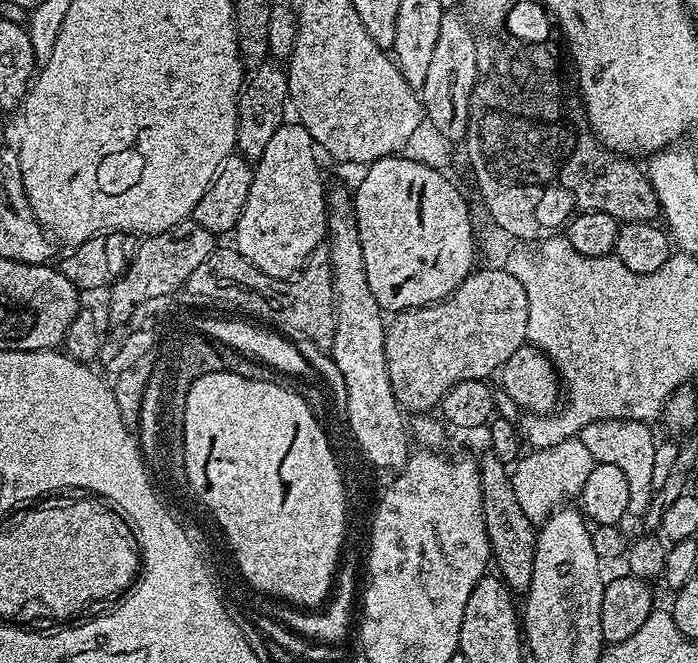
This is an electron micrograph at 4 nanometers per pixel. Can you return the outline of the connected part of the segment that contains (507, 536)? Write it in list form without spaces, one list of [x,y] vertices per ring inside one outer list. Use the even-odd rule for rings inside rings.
[[[488,450],[484,457],[479,457],[478,463],[482,486],[482,514],[492,547],[495,571],[513,593],[527,593],[534,574],[537,525],[532,524],[526,514],[522,514],[522,507],[518,506],[517,495],[514,494],[514,486],[511,484],[509,469],[503,462]]]

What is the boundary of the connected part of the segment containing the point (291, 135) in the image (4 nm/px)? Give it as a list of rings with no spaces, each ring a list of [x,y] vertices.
[[[286,122],[274,130],[262,158],[255,161],[246,210],[236,223],[234,247],[262,274],[279,280],[295,277],[315,248],[325,243],[328,197],[316,156],[318,149],[304,127],[299,122]]]

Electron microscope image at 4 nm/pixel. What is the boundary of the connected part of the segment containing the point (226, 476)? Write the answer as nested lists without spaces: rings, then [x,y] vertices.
[[[211,372],[205,376],[197,375],[186,394],[184,440],[188,444],[188,472],[194,477],[197,491],[204,495],[204,500],[212,503],[212,508],[218,510],[220,521],[228,527],[228,537],[236,544],[236,556],[244,562],[244,572],[252,575],[252,580],[258,590],[264,590],[267,597],[275,597],[281,602],[297,605],[302,609],[315,609],[328,600],[334,588],[338,565],[341,563],[340,548],[346,541],[340,537],[340,486],[344,480],[334,475],[332,460],[326,454],[324,443],[330,438],[328,432],[320,429],[312,408],[296,392],[283,388],[277,382],[251,380],[229,372]]]

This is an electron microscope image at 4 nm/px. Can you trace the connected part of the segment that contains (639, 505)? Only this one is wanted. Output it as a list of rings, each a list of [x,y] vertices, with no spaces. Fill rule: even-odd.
[[[608,419],[591,423],[579,434],[595,463],[613,464],[624,473],[628,485],[627,512],[633,514],[636,519],[641,518],[646,512],[654,491],[654,454],[657,441],[649,428],[651,427],[645,421]]]

